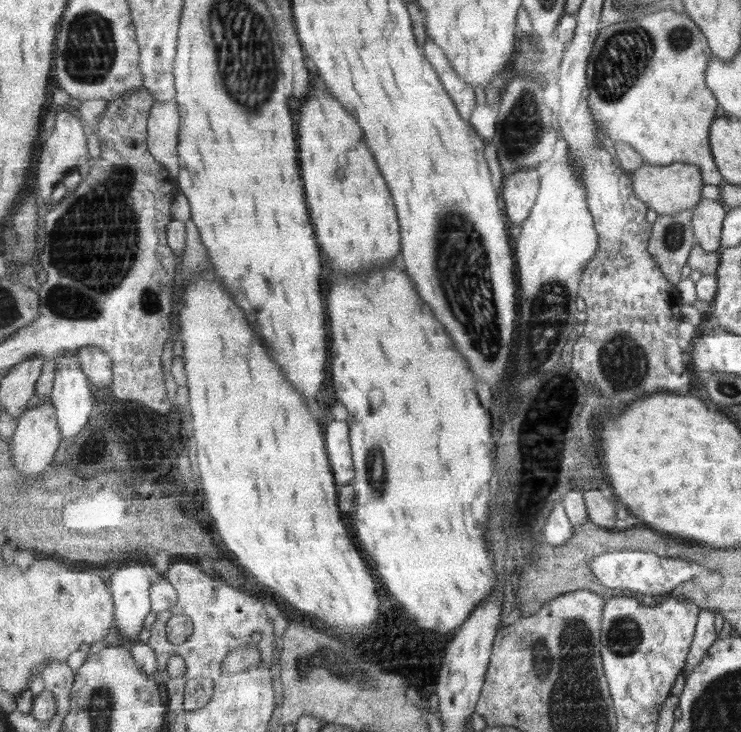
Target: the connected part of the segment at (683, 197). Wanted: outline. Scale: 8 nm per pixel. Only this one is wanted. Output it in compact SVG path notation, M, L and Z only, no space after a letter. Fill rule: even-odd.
M645 162L638 171L633 171L632 174L635 195L645 201L650 210L658 215L675 215L685 210L692 210L701 200L703 184L700 171L694 164L673 163L663 166Z

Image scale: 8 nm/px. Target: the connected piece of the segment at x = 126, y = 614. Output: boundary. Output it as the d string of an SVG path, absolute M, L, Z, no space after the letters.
M137 560L137 562L123 562L119 564L117 570L112 570L110 578L110 589L114 596L116 628L125 638L137 638L139 632L143 630L143 622L147 614L151 614L151 580L145 572L145 566L149 565L147 560Z

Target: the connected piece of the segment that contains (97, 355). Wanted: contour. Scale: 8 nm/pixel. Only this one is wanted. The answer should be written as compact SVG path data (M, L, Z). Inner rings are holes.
M87 345L77 352L80 365L90 380L92 387L111 387L114 379L112 358L97 345Z

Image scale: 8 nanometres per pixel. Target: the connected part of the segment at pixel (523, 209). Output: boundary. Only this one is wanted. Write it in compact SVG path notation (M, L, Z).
M527 167L505 177L503 199L507 201L507 216L512 223L522 226L530 218L539 197L541 173L540 168Z

